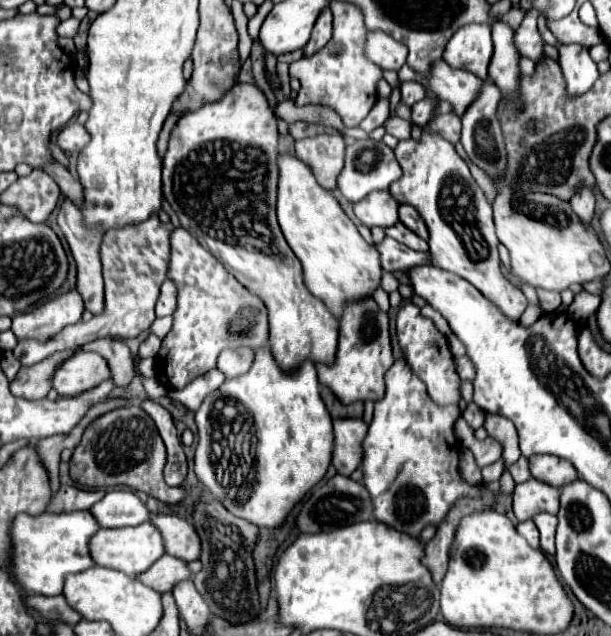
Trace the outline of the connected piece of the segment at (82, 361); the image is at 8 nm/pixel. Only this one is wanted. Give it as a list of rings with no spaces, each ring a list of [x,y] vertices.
[[[76,351],[54,369],[50,383],[58,395],[74,397],[90,387],[96,387],[102,383],[102,379],[110,379],[106,359],[102,359],[98,353]]]

